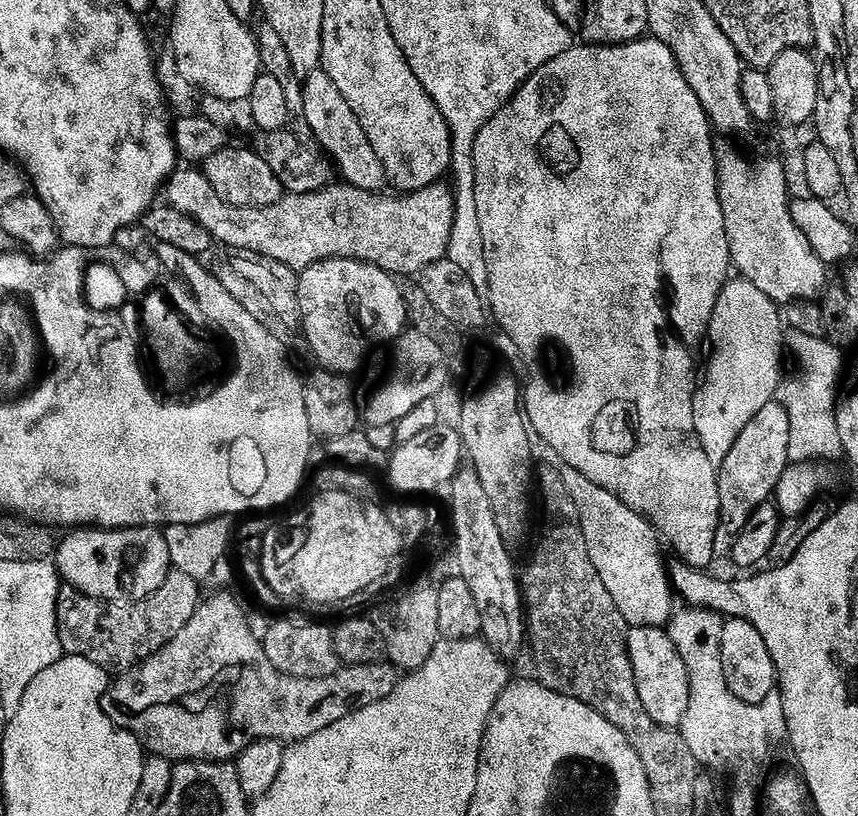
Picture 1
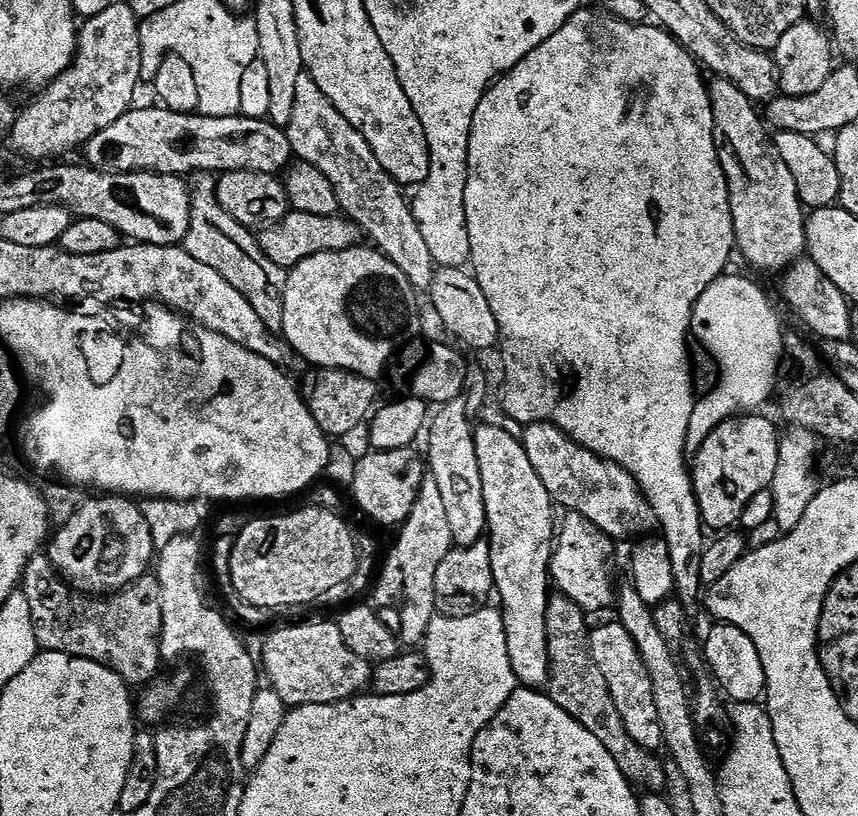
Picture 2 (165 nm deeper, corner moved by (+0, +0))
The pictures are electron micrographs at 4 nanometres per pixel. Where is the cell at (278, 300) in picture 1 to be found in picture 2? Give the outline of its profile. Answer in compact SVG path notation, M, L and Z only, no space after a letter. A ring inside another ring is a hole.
M210 174L197 177L198 182L193 183L190 195L192 198L191 216L193 221L190 231L184 236L182 247L194 256L196 260L218 270L222 275L230 278L242 278L252 284L256 272L268 272L272 278L280 278L280 274L270 266L271 259L260 245L259 239L248 226L242 224L228 211L222 208L216 194L217 181Z

